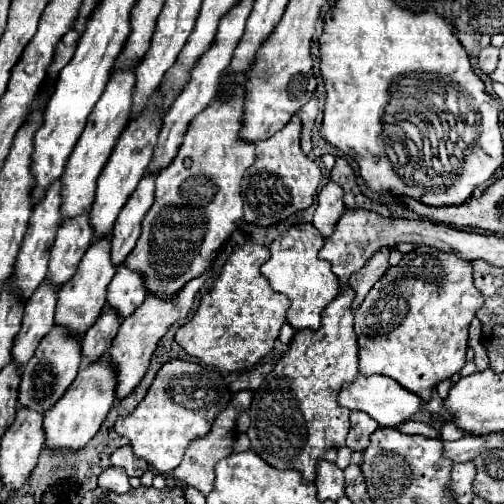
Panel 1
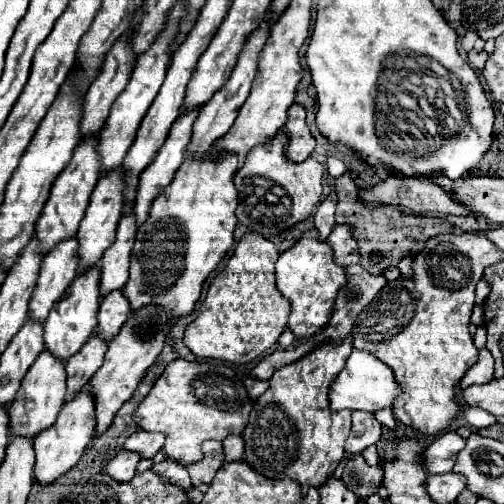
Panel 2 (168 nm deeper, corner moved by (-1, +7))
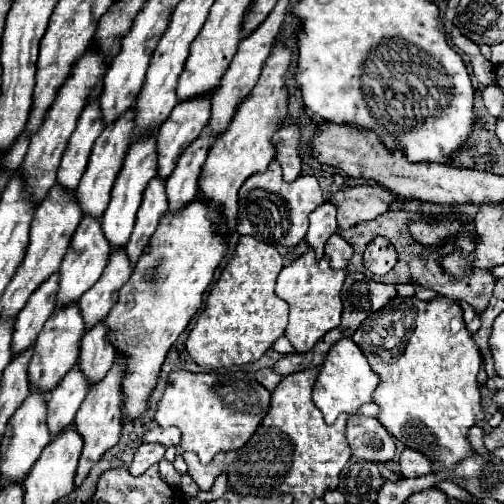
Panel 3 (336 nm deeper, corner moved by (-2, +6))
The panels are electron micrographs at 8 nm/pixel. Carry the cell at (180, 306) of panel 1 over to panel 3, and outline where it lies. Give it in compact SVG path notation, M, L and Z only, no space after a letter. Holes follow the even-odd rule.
M117 355L113 367L109 369L109 373L105 375L103 381L99 381L97 385L91 385L85 401L81 403L77 415L75 415L75 429L83 439L83 451L79 457L79 467L77 467L77 477L75 477L75 485L79 487L83 483L83 479L89 475L91 467L105 455L105 451L109 451L113 445L117 445L119 437L121 437L121 401L123 401L123 393L121 393L121 377L123 377L123 357Z

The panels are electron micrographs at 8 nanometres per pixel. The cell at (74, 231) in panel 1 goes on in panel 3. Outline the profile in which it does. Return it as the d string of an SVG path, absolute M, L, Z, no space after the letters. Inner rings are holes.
M57 275L49 277L49 281L45 281L29 297L27 305L19 311L15 327L13 327L13 339L11 339L13 355L27 351L35 343L45 321L55 311L53 309L53 293L57 293Z

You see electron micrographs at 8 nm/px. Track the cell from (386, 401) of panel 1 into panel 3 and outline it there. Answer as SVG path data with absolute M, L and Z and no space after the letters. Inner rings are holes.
M343 337L329 349L319 369L313 387L313 401L325 415L325 423L333 423L339 413L355 413L363 403L369 403L373 389L377 387L377 381L379 377L371 371L367 357L361 353L361 349L349 337Z

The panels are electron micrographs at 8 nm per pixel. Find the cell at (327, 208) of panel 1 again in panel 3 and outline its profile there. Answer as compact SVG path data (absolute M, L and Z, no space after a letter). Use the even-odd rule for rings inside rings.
M323 203L311 213L311 225L305 237L305 243L315 251L315 257L323 257L323 247L327 239L337 231L335 207L331 203Z

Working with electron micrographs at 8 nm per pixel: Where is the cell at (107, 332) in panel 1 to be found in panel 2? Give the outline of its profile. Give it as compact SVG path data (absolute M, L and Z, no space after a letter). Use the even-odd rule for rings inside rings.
M90 336L82 350L76 356L66 360L66 374L68 374L68 400L88 384L92 374L102 366L104 354L108 350L106 340L100 336Z

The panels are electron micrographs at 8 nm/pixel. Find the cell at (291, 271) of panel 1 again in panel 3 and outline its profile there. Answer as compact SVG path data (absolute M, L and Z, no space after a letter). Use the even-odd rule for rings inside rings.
M309 249L303 257L293 261L289 267L283 267L275 293L289 303L289 325L285 329L285 337L291 341L297 353L307 353L327 331L339 327L343 303L341 303L341 287L347 271L333 271L329 267L329 259L315 259L313 249Z

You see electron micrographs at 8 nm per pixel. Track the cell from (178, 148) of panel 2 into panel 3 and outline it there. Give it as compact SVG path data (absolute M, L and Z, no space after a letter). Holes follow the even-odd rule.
M153 177L149 181L145 193L143 193L143 203L137 211L137 221L133 235L125 247L127 257L131 261L131 267L137 265L141 253L145 251L145 245L149 245L149 237L155 233L159 219L167 211L167 197L165 197L165 181L159 177Z

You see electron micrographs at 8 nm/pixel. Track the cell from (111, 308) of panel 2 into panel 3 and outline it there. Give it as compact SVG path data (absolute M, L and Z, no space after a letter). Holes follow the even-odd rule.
M103 323L95 325L91 331L87 331L83 335L79 351L81 353L79 353L77 367L85 375L87 383L95 385L97 381L101 381L107 375L107 371L111 369L111 365L115 361L115 349L107 339Z

